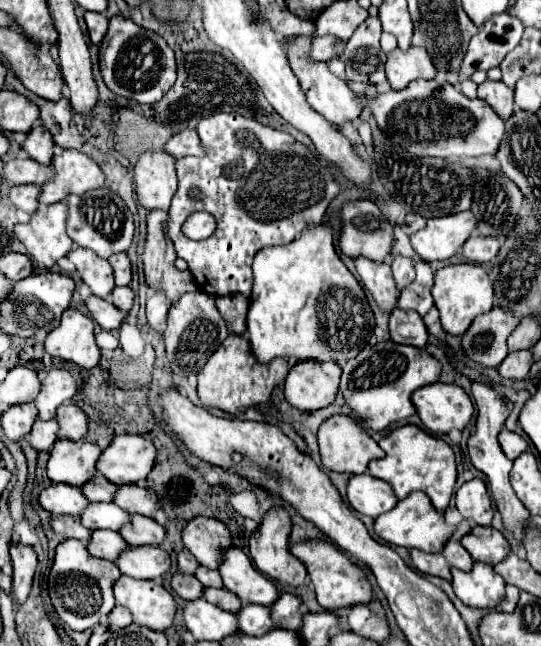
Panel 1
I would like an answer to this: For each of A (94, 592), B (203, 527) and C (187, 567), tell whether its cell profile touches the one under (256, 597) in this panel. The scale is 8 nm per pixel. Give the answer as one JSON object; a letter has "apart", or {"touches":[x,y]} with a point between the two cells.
{"A":"apart","B":{"touches":[221,555]},"C":"apart"}

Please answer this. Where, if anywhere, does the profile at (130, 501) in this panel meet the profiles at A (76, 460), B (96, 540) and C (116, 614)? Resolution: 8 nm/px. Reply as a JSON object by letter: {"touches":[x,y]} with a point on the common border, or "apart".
{"A":"apart","B":"apart","C":"apart"}

